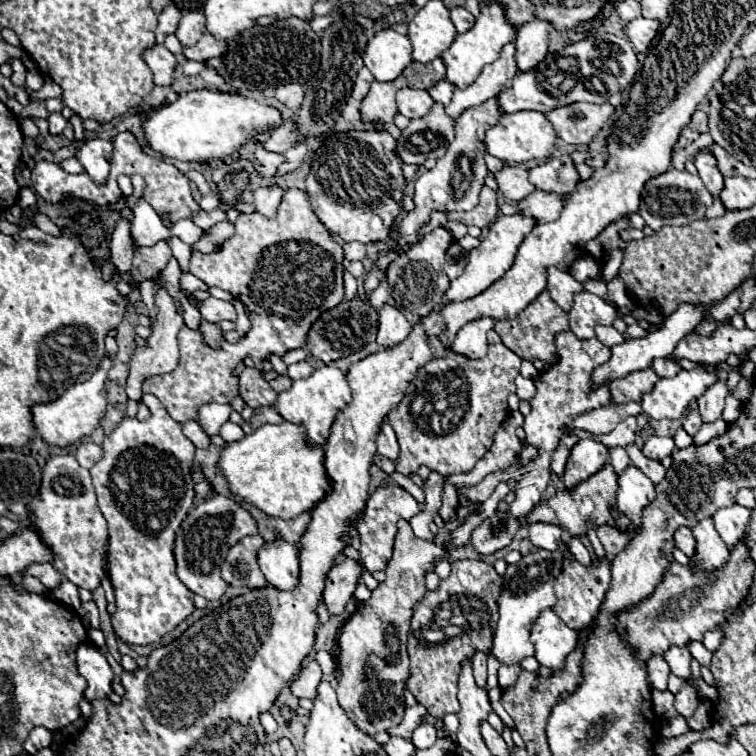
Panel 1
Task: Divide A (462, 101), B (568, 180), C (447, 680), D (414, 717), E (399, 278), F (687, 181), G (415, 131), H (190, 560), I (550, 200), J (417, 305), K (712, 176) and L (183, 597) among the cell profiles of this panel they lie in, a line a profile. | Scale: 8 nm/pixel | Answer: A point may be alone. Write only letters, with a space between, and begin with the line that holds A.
A
B
C
D
E J
F
G
H
I
K
L

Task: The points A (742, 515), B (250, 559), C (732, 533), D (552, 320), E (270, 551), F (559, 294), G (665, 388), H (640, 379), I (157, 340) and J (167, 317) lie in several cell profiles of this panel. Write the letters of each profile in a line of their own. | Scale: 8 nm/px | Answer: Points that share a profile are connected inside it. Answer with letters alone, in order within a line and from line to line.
A C
B
D
E
F
G
H
I J

